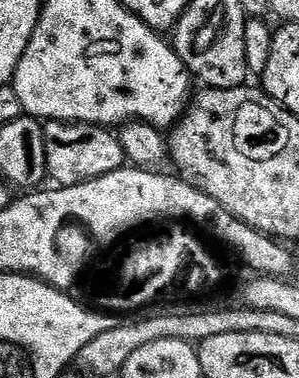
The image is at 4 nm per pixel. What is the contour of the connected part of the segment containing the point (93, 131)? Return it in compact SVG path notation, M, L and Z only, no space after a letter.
M51 120L46 123L43 139L47 153L47 174L59 186L75 186L90 178L100 178L119 169L125 162L122 143L99 124L80 124L74 120Z

